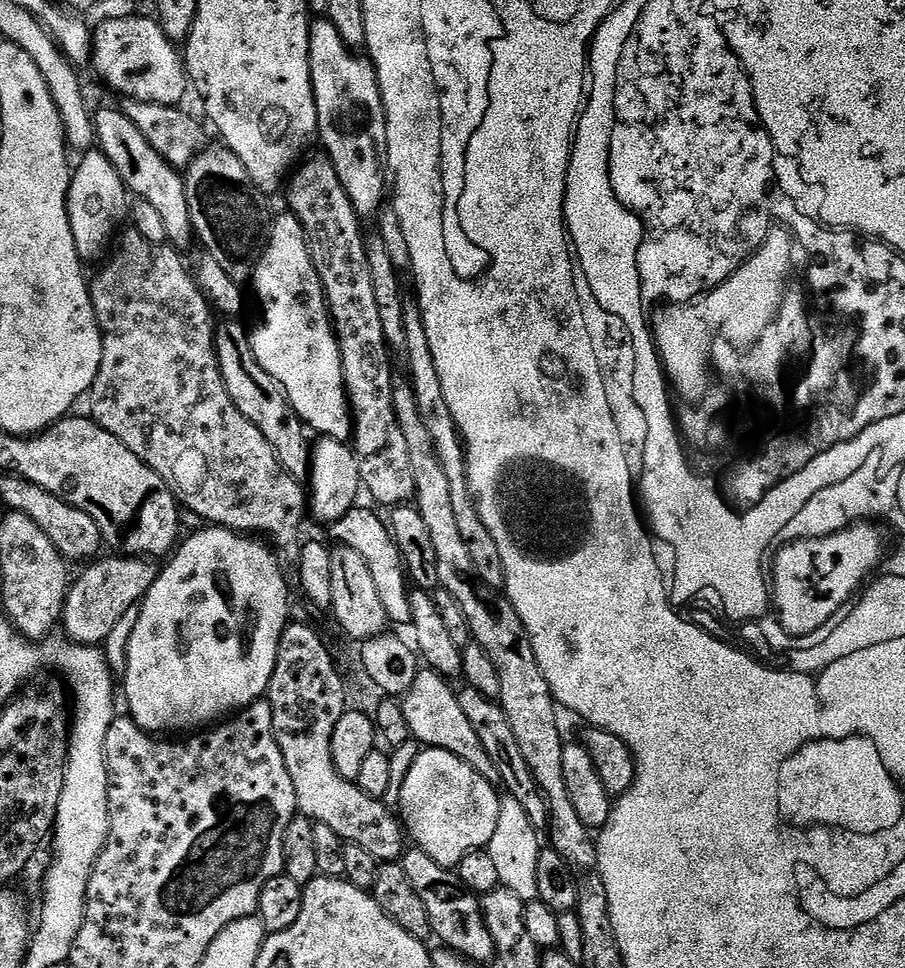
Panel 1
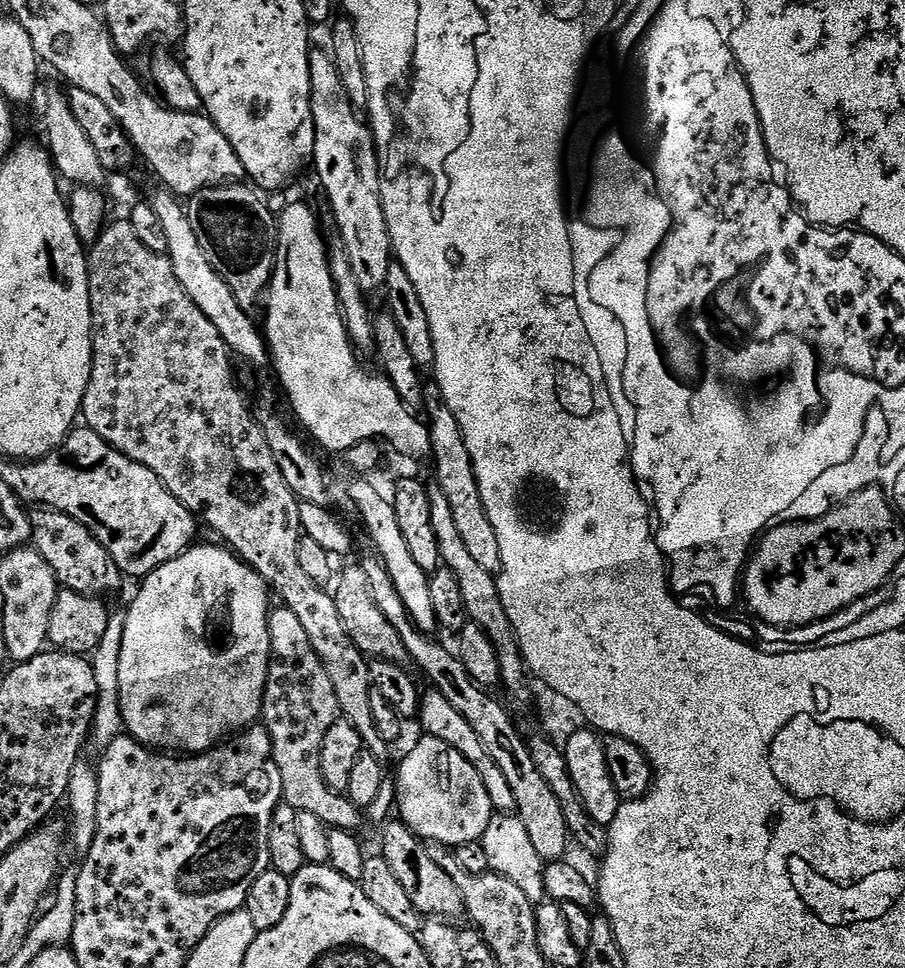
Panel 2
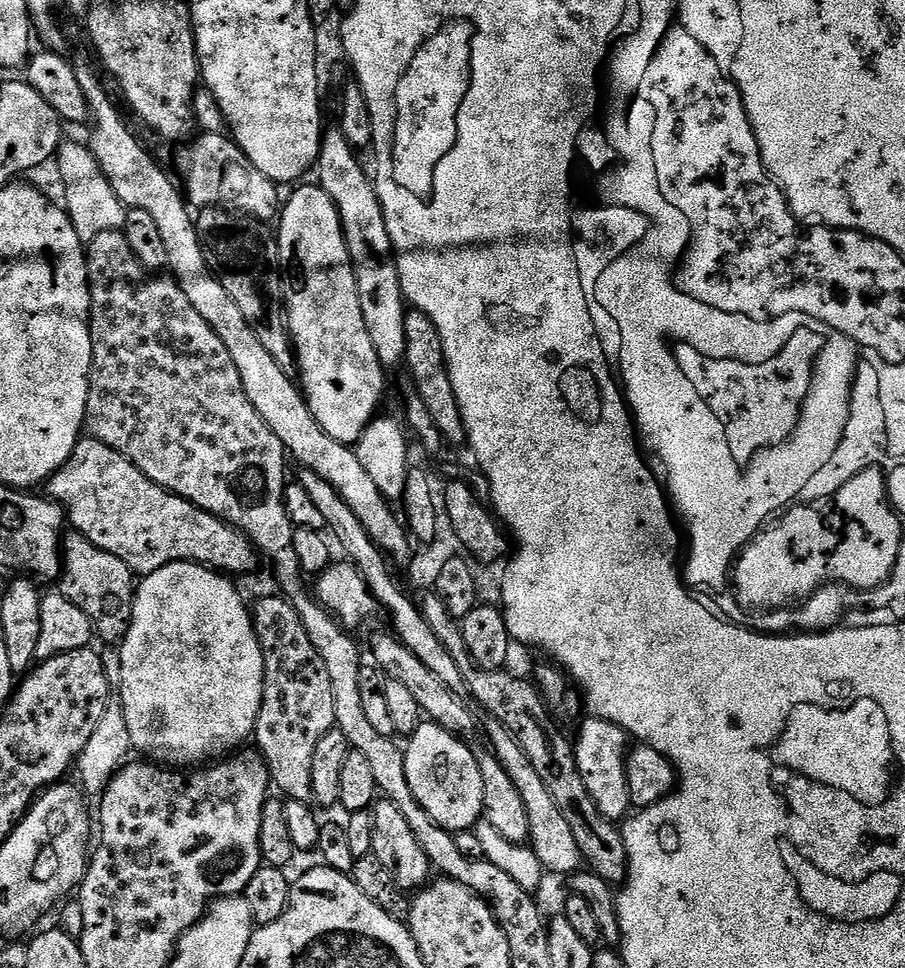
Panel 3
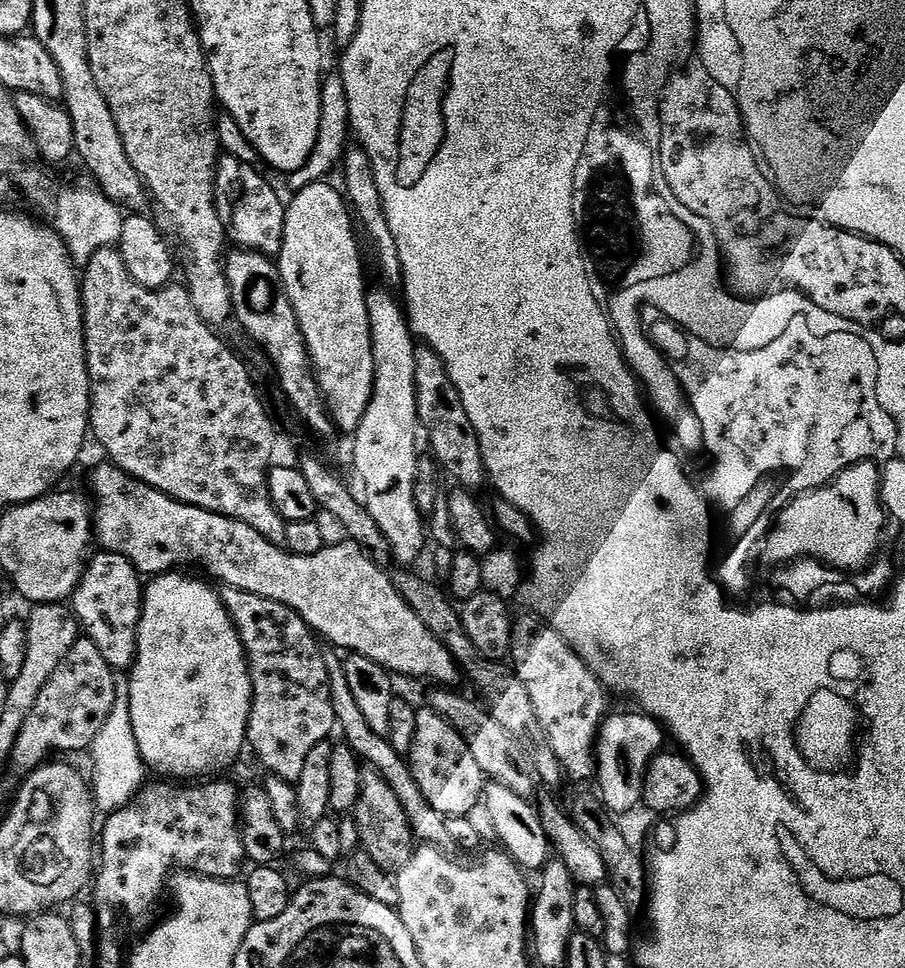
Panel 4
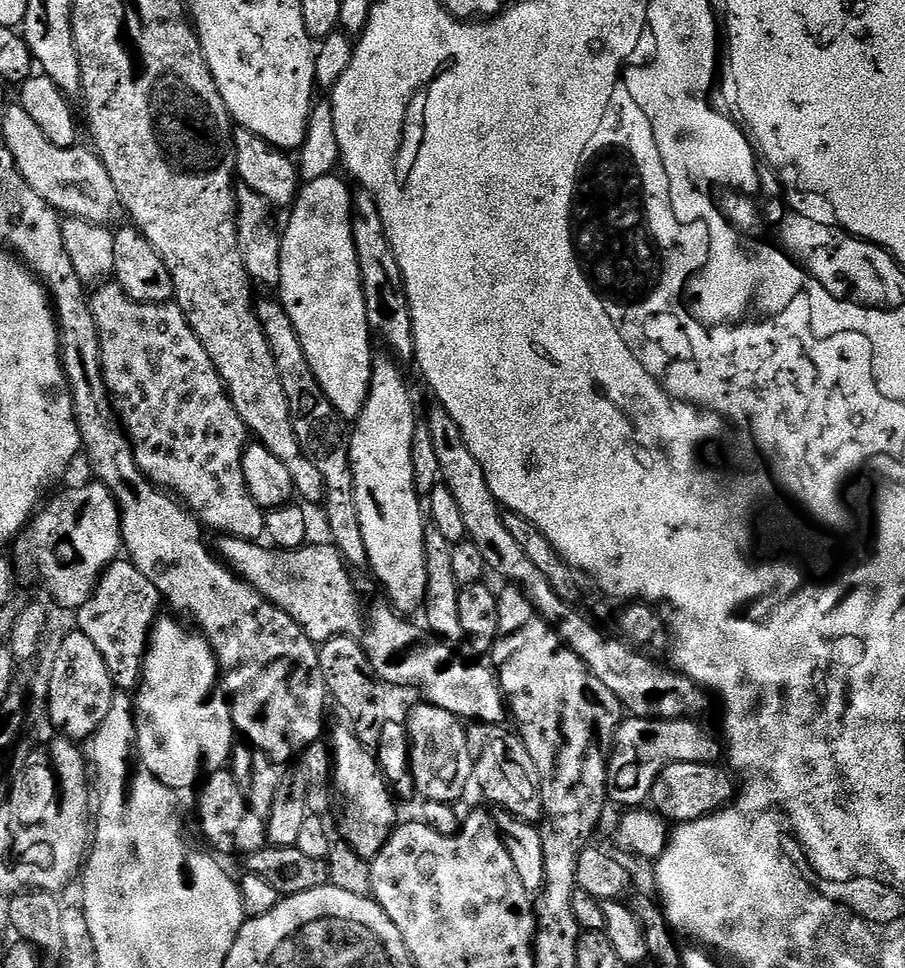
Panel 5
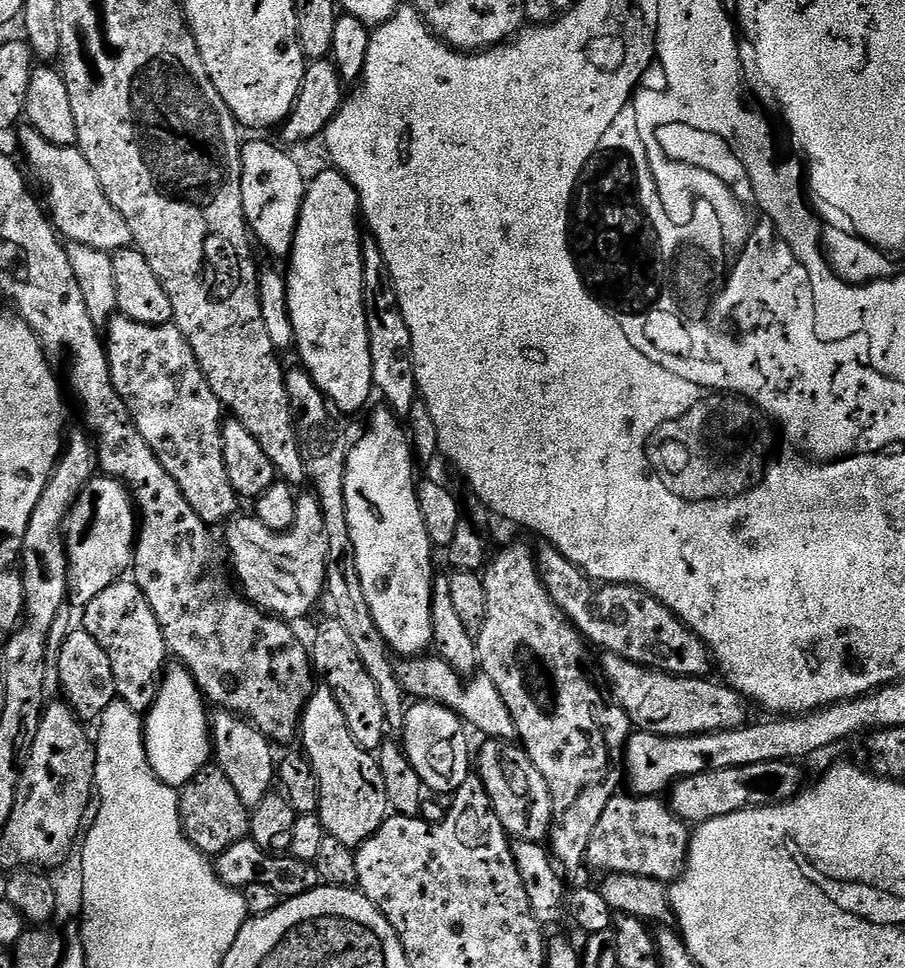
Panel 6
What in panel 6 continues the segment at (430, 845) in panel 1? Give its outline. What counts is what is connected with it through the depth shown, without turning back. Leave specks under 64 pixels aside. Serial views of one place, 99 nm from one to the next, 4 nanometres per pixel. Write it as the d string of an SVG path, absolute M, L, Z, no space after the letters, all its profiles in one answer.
M416 702L413 705L404 719L403 750L429 793L454 794L470 774L470 752L468 756L468 740L464 737L466 725L456 713L441 704Z

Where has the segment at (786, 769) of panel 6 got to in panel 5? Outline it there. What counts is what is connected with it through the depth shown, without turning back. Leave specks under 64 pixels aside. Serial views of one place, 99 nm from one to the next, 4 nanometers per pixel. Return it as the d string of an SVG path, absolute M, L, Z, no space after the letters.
M676 762L666 766L666 770L658 774L652 787L651 811L677 825L689 824L728 807L737 795L738 784L735 784L737 781L731 771L719 772L720 770L715 764Z

